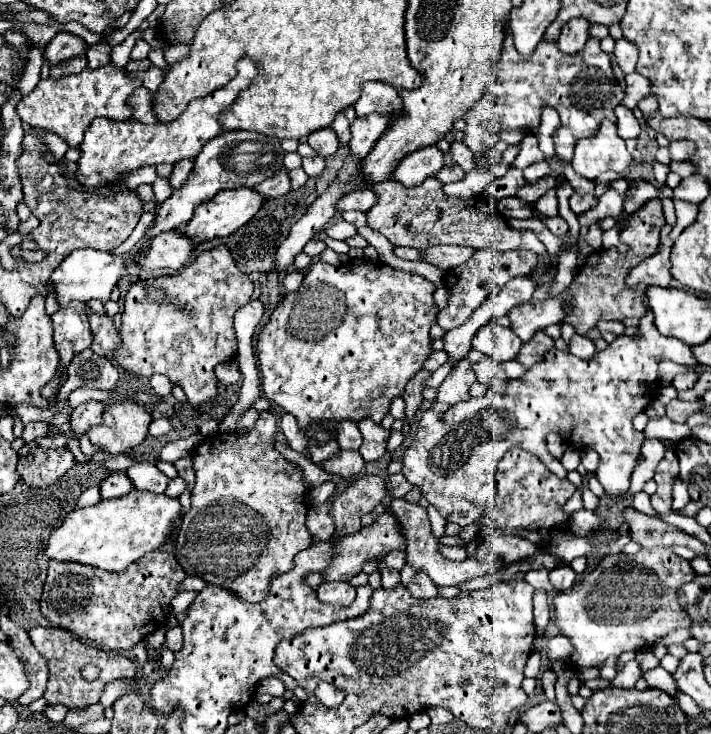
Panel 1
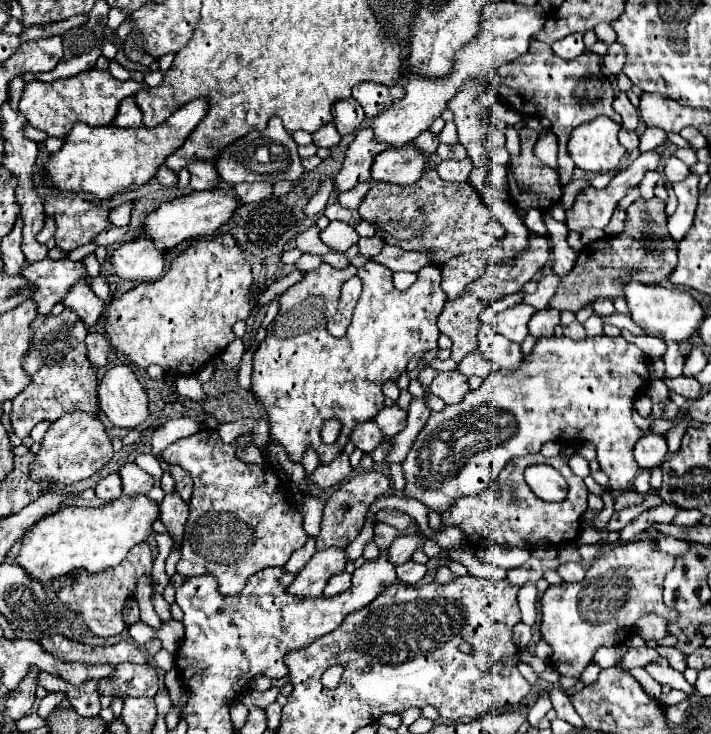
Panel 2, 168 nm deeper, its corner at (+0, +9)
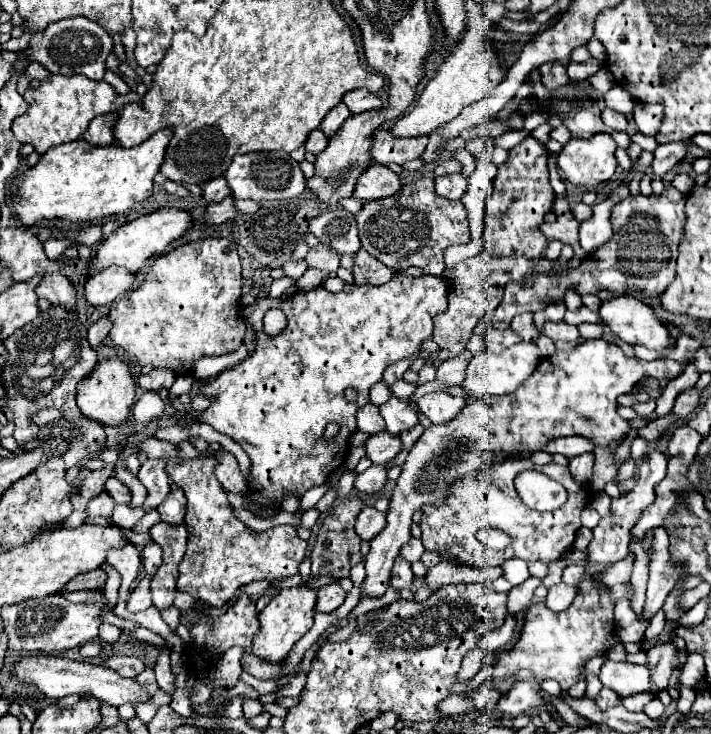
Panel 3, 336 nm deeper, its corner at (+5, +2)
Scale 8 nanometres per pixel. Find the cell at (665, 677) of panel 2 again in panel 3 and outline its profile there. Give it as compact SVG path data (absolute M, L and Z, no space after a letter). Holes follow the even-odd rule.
M606 660L598 678L606 688L618 692L618 696L630 696L634 692L646 692L652 688L652 676L648 666L628 662Z

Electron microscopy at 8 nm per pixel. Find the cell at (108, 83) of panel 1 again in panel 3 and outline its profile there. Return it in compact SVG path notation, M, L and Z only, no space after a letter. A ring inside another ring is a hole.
M52 76L46 82L40 82L38 90L26 90L24 100L28 102L26 114L18 116L12 124L12 132L22 144L32 144L36 152L44 154L52 146L78 140L84 130L88 130L88 122L98 114L120 112L124 104L135 102L142 106L141 97L134 91L126 96L116 94L116 90L100 80L90 80L84 76Z

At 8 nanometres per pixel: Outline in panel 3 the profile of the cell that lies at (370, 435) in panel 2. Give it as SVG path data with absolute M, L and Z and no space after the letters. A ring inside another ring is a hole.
M378 432L366 440L364 448L366 456L374 464L390 464L390 460L402 450L402 442L398 436L392 436L388 432Z

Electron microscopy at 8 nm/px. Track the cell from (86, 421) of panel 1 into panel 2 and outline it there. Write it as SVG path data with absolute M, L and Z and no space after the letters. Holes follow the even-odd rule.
M75 411L73 415L63 415L57 423L49 425L41 449L35 455L35 461L29 465L29 477L33 481L49 481L49 483L65 483L71 485L81 479L89 479L99 469L103 469L113 459L111 439L99 419L91 415L81 415Z

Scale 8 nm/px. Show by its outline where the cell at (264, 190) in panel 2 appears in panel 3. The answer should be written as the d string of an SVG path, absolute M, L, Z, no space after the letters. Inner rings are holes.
M228 196L224 198L222 202L216 202L216 204L208 204L206 206L206 222L208 224L222 224L226 220L232 220L236 218L240 212L234 208L234 198Z

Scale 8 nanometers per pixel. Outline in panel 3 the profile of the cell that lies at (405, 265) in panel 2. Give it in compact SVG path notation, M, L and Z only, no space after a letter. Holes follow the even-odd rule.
M358 250L352 272L356 284L384 284L396 274L394 270L388 270L388 266L384 266L382 262L376 262L376 258L372 258L366 250Z

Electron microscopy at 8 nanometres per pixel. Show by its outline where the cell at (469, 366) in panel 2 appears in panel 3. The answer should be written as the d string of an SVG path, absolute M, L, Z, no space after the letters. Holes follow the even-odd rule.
M464 350L458 358L450 358L450 360L442 362L442 366L436 372L436 378L432 382L426 382L426 384L418 386L412 400L418 400L420 396L436 392L436 390L446 390L446 388L452 388L452 386L460 386L460 382L464 382L464 370L468 368L470 358L472 358L470 350Z

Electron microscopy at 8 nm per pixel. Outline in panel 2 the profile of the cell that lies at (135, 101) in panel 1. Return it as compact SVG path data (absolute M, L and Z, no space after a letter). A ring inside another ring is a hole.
M127 97L127 99L121 101L119 111L117 111L117 115L115 115L111 125L115 125L115 127L139 127L141 119L143 117L141 117L139 107L135 105L135 99Z

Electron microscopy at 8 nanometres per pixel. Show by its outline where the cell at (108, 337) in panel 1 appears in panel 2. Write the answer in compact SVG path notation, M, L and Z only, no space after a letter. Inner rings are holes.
M77 281L63 297L63 305L73 309L89 329L95 327L103 313L103 301L91 291L87 281Z

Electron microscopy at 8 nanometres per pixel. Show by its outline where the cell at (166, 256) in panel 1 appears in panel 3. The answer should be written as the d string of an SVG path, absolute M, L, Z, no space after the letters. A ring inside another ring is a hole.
M110 266L88 278L84 296L90 304L112 304L118 296L132 290L134 284L136 274L118 266Z

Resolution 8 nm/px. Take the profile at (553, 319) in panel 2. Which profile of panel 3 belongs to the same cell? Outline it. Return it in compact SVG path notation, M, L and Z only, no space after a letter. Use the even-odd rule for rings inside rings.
M554 302L546 310L534 314L534 326L542 332L544 330L544 322L560 322L564 318L564 312L566 312L564 302Z

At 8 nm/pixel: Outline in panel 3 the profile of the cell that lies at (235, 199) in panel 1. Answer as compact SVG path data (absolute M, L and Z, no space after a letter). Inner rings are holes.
M160 208L152 214L144 214L124 226L120 226L118 230L114 230L98 248L96 258L94 258L94 268L90 268L90 274L96 274L112 264L122 266L130 272L138 272L146 260L154 254L160 254L166 250L168 244L172 244L174 240L182 238L188 230L192 228L192 214L180 208Z

